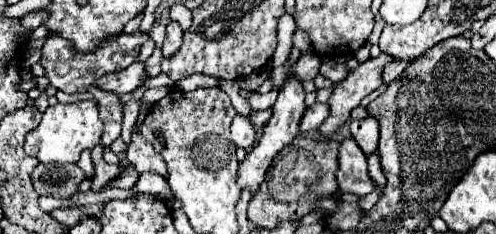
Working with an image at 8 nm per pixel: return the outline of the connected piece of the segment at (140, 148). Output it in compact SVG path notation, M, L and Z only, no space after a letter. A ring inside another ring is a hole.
M136 129L132 131L132 139L128 143L128 161L134 165L138 173L152 171L152 173L166 175L166 163Z

